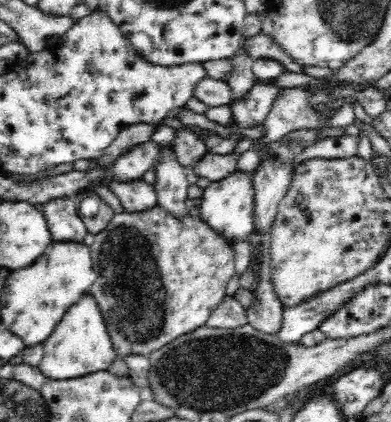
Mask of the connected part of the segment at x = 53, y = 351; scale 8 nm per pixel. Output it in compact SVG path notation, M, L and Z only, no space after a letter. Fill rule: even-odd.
M90 293L64 314L62 321L43 344L44 355L37 367L45 377L56 381L78 379L107 371L110 363L119 358L114 351L102 312Z

